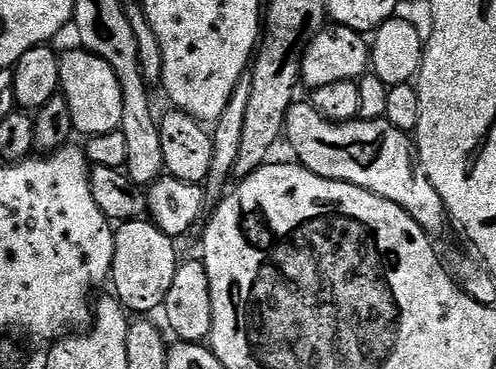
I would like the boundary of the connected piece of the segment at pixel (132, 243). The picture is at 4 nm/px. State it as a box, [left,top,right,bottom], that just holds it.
[109,218,180,312]

